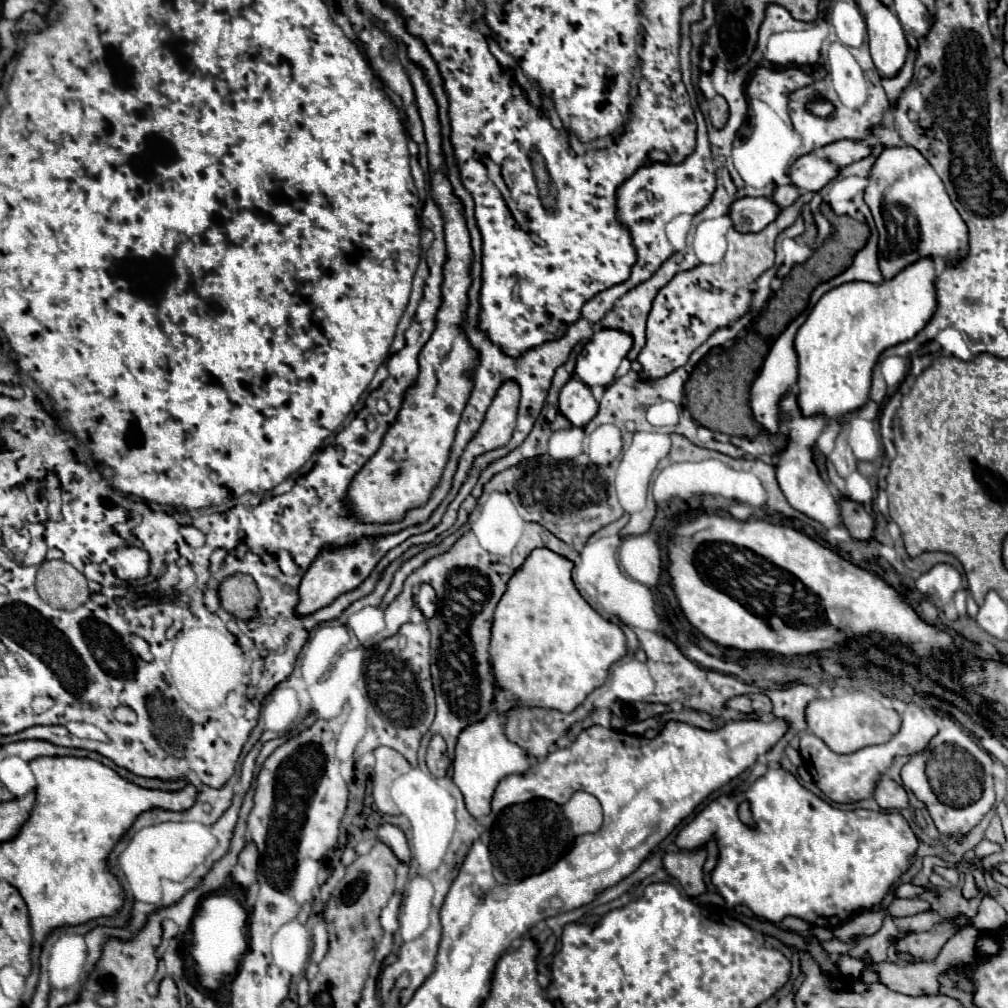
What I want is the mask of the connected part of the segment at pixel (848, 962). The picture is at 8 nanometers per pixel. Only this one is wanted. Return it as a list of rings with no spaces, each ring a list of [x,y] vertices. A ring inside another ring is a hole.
[[[840,954],[840,956],[838,956],[838,968],[840,968],[840,972],[842,972],[844,976],[858,978],[860,968],[864,968],[864,964],[862,964],[860,960],[856,960],[856,958],[850,958],[850,956],[846,956],[846,954]]]

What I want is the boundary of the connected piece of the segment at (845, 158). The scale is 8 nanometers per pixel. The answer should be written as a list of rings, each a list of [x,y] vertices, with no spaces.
[[[842,140],[842,142],[834,142],[834,146],[826,146],[826,150],[822,150],[822,152],[826,154],[826,158],[830,158],[830,162],[844,168],[848,164],[854,164],[854,162],[870,156],[872,148],[866,142]]]

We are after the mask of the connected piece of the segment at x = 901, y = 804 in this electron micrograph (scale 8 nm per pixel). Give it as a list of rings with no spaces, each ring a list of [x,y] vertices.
[[[884,776],[878,782],[876,792],[874,792],[874,800],[884,810],[902,810],[902,808],[908,808],[906,790],[900,784],[896,784],[894,780],[890,780],[888,776]]]

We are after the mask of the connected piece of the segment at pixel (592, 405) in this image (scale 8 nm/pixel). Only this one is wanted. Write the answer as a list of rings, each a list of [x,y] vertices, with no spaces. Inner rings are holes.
[[[572,378],[560,392],[558,410],[572,426],[584,428],[596,416],[598,402],[588,386],[582,386],[582,382]]]

